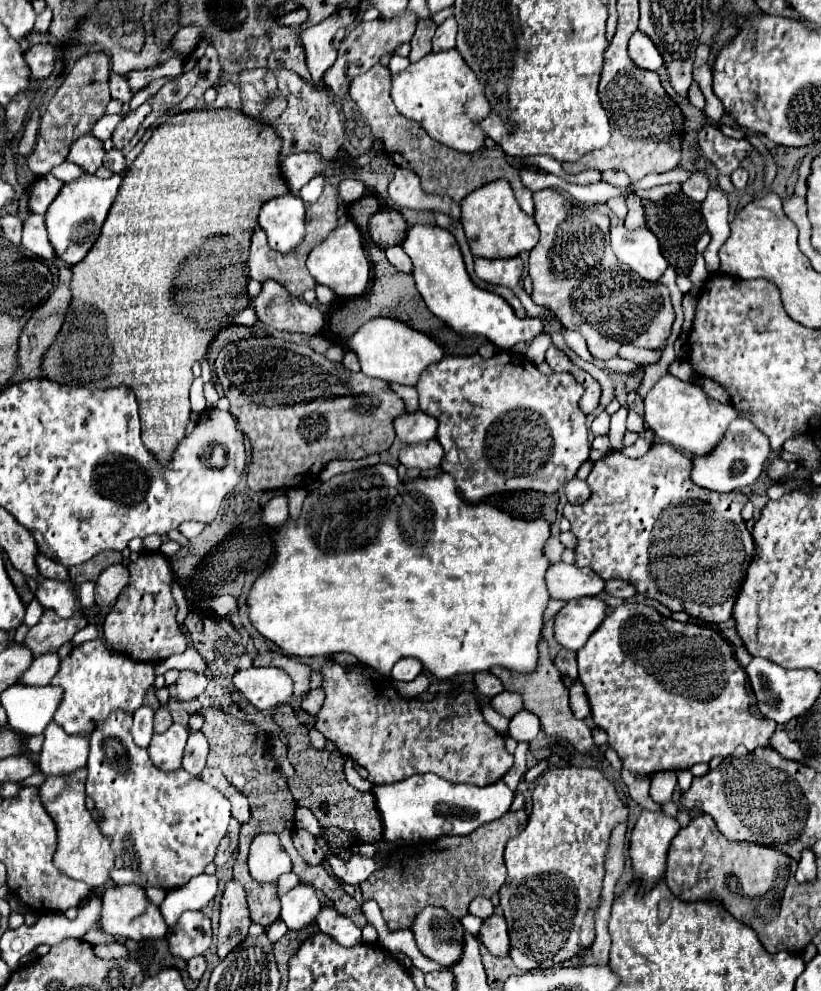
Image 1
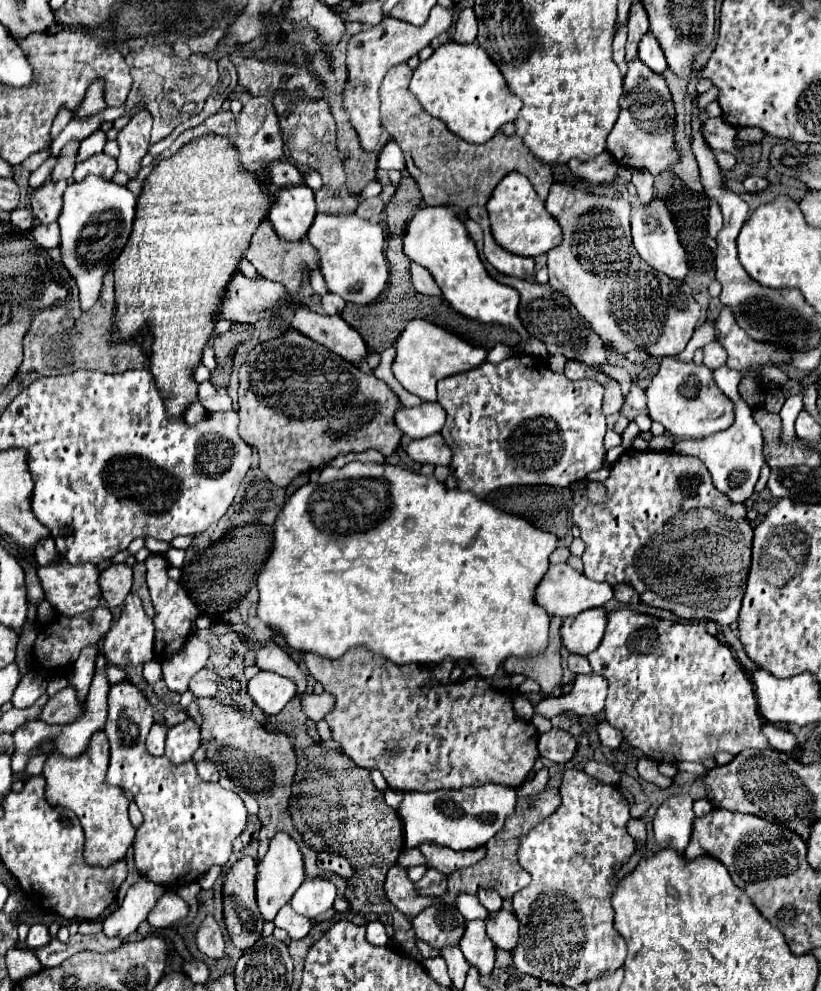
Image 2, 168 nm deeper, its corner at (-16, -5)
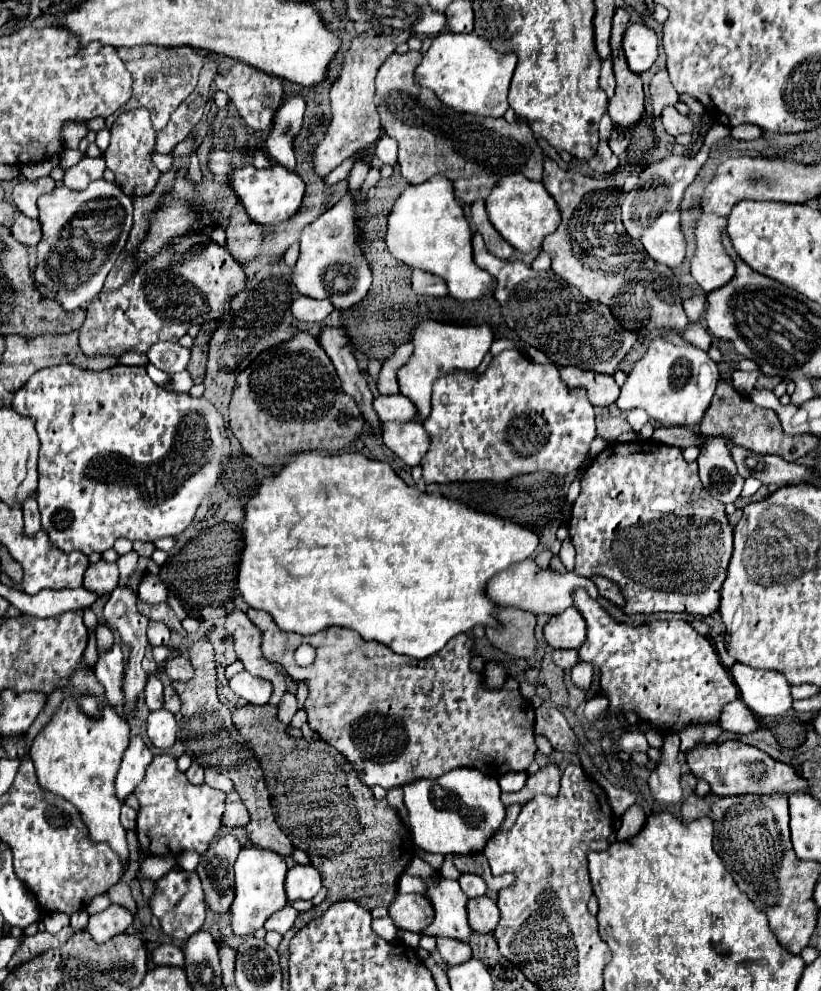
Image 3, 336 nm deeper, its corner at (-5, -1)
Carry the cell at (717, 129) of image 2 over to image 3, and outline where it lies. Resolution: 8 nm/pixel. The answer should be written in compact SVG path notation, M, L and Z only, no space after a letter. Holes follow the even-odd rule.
M665 107L663 113L661 113L661 117L663 117L665 131L669 135L673 135L673 137L677 137L681 133L693 133L695 131L693 119L687 117L687 115L679 115L679 111L675 107Z

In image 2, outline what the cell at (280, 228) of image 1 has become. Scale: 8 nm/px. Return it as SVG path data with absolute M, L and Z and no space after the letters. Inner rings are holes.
M288 185L272 193L272 207L268 219L278 237L286 241L300 241L316 217L316 201L312 189L306 185Z

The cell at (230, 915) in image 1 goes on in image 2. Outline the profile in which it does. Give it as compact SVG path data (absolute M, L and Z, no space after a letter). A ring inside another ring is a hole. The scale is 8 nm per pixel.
M244 855L244 857L234 861L234 865L228 869L228 873L224 875L224 881L222 881L224 923L226 923L226 929L230 933L232 943L238 949L252 947L260 939L262 927L264 927L264 921L262 921L258 905L256 905L256 889L254 889L256 879L254 877L256 877L256 861L252 857L248 857L248 855Z

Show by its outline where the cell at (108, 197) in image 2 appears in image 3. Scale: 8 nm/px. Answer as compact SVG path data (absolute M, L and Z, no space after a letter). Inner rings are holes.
M105 179L91 181L83 191L73 191L61 185L55 187L53 193L39 197L39 221L43 237L37 245L35 279L57 291L59 303L65 311L87 307L89 301L99 295L107 273L127 241L133 225L131 197L125 195L119 185ZM75 221L95 221L95 255L81 253L83 247L89 247L91 239L87 237L85 225L77 225Z

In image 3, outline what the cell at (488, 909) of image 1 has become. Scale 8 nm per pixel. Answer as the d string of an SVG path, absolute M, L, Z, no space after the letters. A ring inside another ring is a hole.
M465 873L459 877L459 885L463 889L463 893L469 897L469 899L475 899L475 897L483 897L485 891L487 891L487 885L481 877L477 875L471 875L471 873Z

